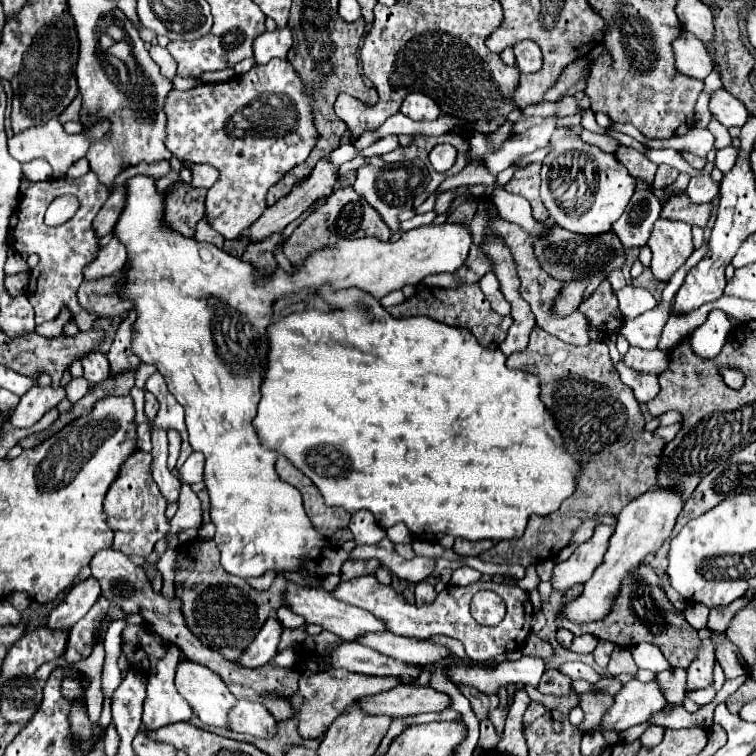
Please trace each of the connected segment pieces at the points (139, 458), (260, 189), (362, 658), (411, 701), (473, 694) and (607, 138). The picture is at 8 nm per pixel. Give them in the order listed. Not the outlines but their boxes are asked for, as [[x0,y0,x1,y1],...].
[[105,451,171,557],[165,59,317,239],[331,643,419,683],[351,685,449,715],[461,687,499,721],[580,130,622,153]]

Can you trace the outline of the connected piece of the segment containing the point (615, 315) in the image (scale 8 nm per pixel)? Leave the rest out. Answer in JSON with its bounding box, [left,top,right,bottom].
[579,279,625,337]

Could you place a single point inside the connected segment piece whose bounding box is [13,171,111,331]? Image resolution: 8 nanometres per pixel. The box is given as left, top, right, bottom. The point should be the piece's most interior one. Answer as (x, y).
(64, 250)

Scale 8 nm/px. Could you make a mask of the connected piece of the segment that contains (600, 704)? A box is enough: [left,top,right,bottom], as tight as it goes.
[579,693,613,733]

